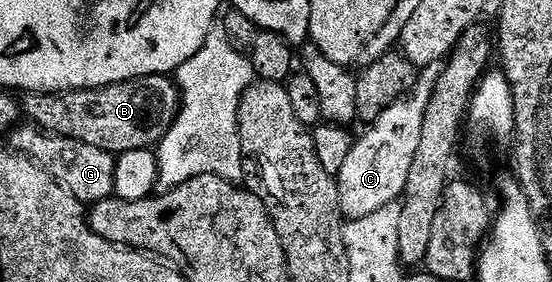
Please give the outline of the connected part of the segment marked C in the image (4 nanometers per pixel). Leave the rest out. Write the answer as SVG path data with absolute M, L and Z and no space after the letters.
M433 63L421 68L418 83L414 90L406 98L398 99L391 107L384 109L384 113L380 113L377 121L369 124L365 128L366 132L355 138L352 153L348 153L344 169L340 169L340 173L336 177L342 214L347 220L369 217L371 213L376 213L376 209L384 209L384 205L392 205L401 200L404 189L408 185L408 173L412 170L412 161L416 158L416 149L420 146L420 135L424 129L424 117L430 108L438 78L442 75L442 68L442 63Z

